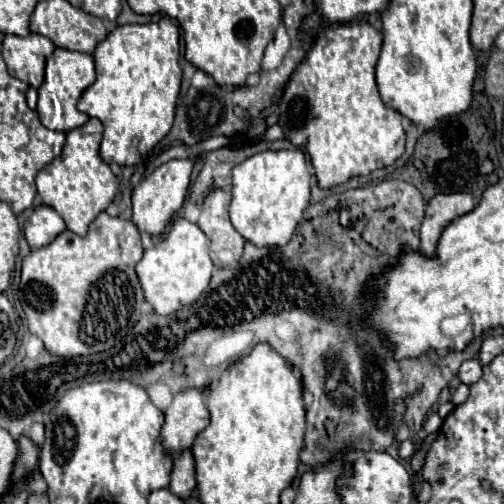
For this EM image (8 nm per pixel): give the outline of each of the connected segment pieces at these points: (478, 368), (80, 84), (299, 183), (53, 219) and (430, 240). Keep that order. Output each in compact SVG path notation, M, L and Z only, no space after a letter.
M465 360L459 368L459 380L463 384L475 384L483 376L483 366L479 360Z
M55 48L51 60L47 60L45 66L45 82L39 88L39 102L37 102L37 114L49 130L73 130L79 128L89 120L83 112L77 110L77 100L81 98L83 90L93 84L95 80L95 60L91 54L85 52L73 52L65 48Z
M301 150L259 152L233 168L231 222L235 230L255 246L285 246L303 210L309 206L309 180L305 154Z
M39 204L25 222L25 238L31 248L43 248L65 232L63 218L49 206Z
M453 192L453 194L437 194L427 202L425 218L421 224L421 250L427 256L433 256L437 240L451 220L457 216L471 212L475 200L467 192Z

